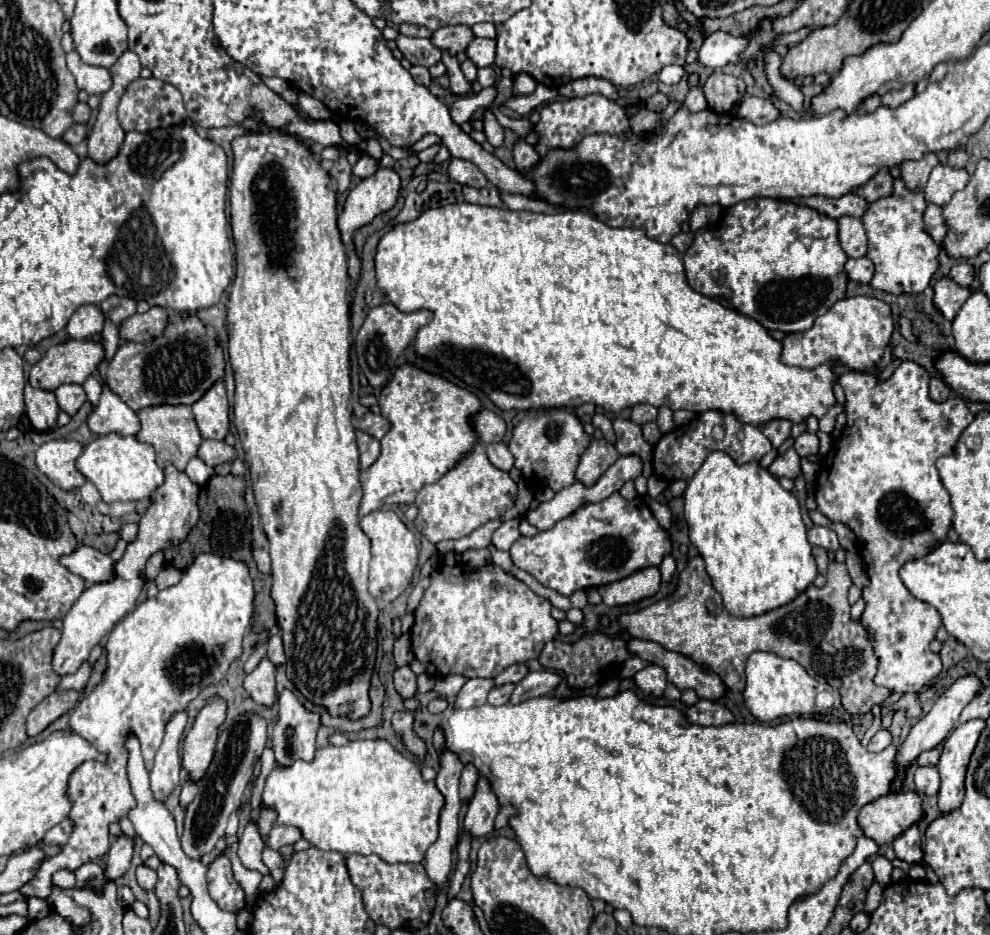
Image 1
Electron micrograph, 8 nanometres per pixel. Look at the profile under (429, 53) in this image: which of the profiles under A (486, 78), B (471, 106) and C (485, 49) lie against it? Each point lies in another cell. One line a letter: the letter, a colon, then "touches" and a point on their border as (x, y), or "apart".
A: apart
B: apart
C: apart

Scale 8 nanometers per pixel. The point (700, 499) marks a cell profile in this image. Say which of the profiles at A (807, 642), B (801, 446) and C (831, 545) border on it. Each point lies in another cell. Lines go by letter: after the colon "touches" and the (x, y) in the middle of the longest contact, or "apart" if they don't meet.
A: touches (738, 615)
B: apart
C: touches (807, 539)

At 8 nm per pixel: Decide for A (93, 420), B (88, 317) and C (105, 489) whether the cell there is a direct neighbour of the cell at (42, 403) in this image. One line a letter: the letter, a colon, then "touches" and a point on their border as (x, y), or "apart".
A: apart
B: apart
C: apart

